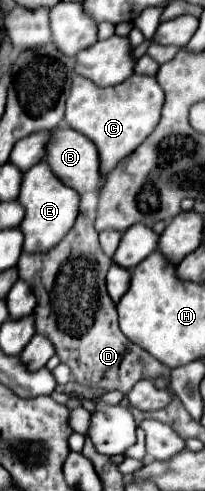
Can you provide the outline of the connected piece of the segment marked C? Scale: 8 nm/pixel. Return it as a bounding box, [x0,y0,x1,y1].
[65,74,163,178]

